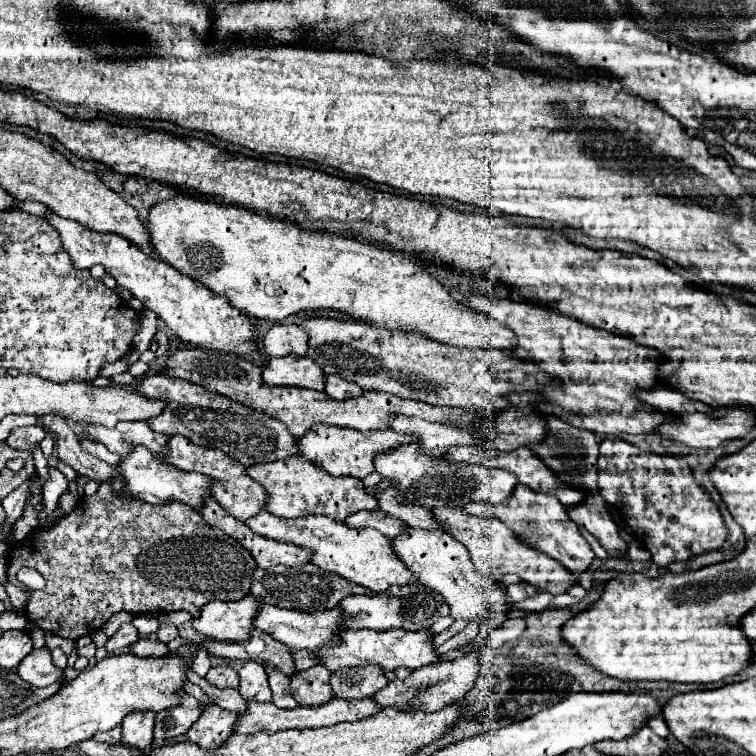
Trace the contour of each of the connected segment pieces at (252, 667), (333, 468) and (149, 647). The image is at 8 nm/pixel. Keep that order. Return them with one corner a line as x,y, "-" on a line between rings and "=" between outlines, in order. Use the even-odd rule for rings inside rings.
259,662
243,664
239,668
239,678
241,678
239,694
245,700
253,700
253,702
269,702
271,700
271,688
269,688
267,672
265,672
263,664
259,664
=
315,426
311,434
305,434
299,440
299,454
315,462
317,466
321,466
325,472
333,476
365,478
367,474
375,470
373,460
377,454
383,454
383,452
389,452
403,444
413,444
413,442
417,442
415,436
399,434
395,430
373,430
371,434
359,434
357,430
335,430
335,426
=
139,638
135,644
131,644
131,654
137,654
139,658
145,658
145,656
161,658
161,656
169,654
169,650
167,650
167,646
165,646
165,644
161,644
159,640

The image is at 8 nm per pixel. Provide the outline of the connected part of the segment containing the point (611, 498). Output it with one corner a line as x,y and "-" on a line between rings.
605,440
599,446
597,474
599,494
607,504
621,512
623,522
645,542
657,566
667,566
723,548
729,530
719,506
693,478
693,470
685,458
645,454
629,442

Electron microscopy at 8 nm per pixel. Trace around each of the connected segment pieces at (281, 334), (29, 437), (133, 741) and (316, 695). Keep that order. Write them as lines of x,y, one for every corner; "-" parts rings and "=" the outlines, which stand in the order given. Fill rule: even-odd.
275,324
265,336
265,352
273,358
281,356
297,356
303,358
307,354
309,334
305,328
295,324
=
29,426
29,428
15,428
5,442
7,442
11,448
15,448
15,450
33,450
35,446
39,446
39,442
41,442
43,438
45,438
43,428
=
131,712
127,718
123,718
123,746
137,748
141,752
151,752
153,742
153,724
155,724
155,712
=
313,666
291,678
291,690
301,706
321,706
333,698
329,686
329,670
325,666

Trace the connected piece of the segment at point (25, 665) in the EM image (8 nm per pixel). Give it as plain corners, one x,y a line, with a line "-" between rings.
47,648
33,650
27,658
23,658
23,662
17,666
15,672
23,682
35,688
45,688
63,678
63,672
53,666
51,652

